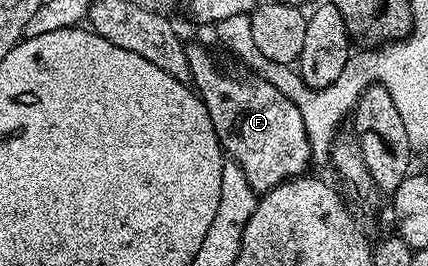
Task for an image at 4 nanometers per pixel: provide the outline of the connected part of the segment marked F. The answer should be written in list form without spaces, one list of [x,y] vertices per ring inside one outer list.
[[[189,42],[184,52],[190,64],[191,86],[210,113],[214,133],[225,156],[246,173],[250,189],[263,193],[289,179],[301,178],[313,158],[306,125],[296,100],[287,99],[267,78],[239,79],[236,75],[219,71],[215,61],[196,43]]]

